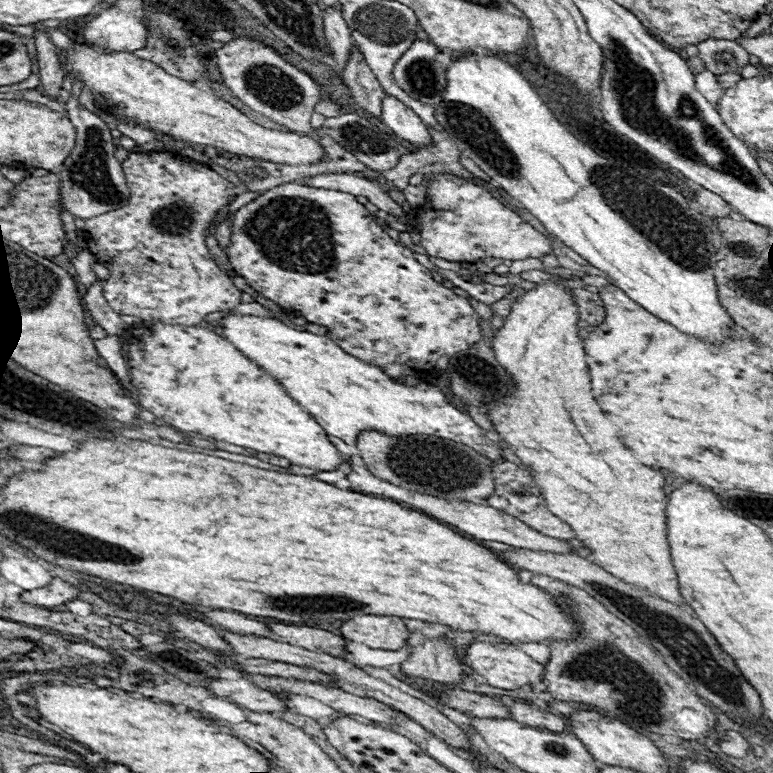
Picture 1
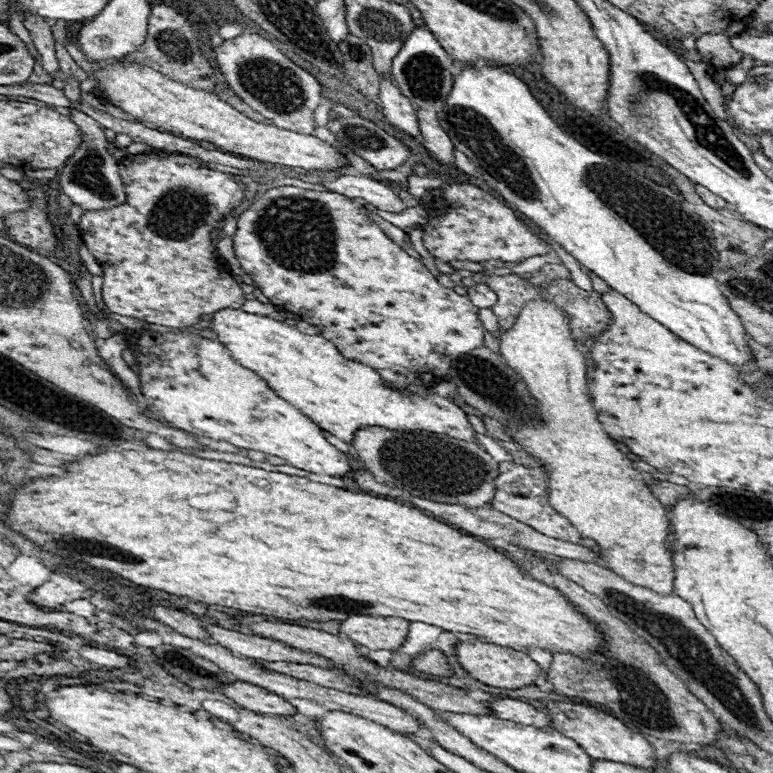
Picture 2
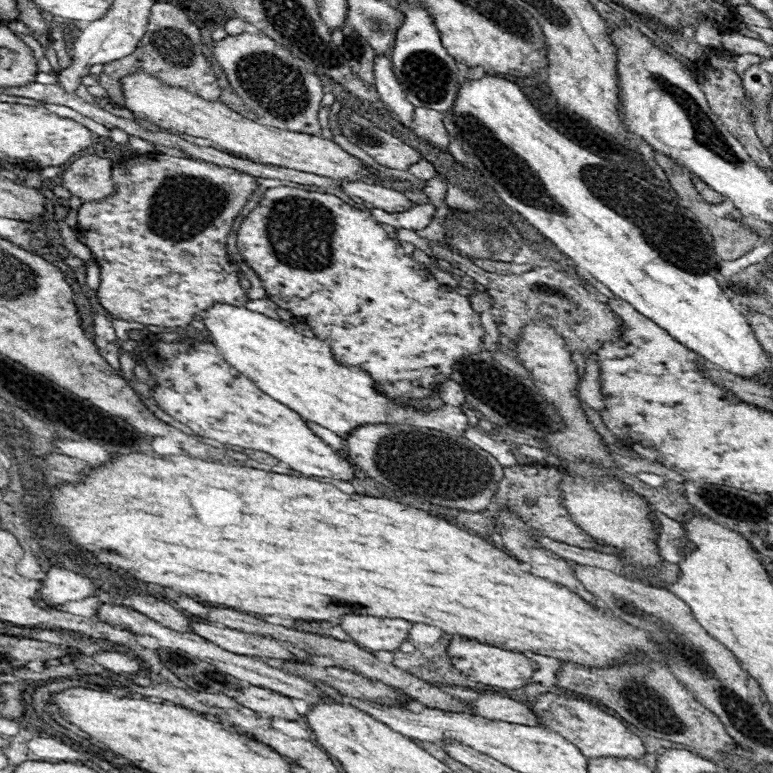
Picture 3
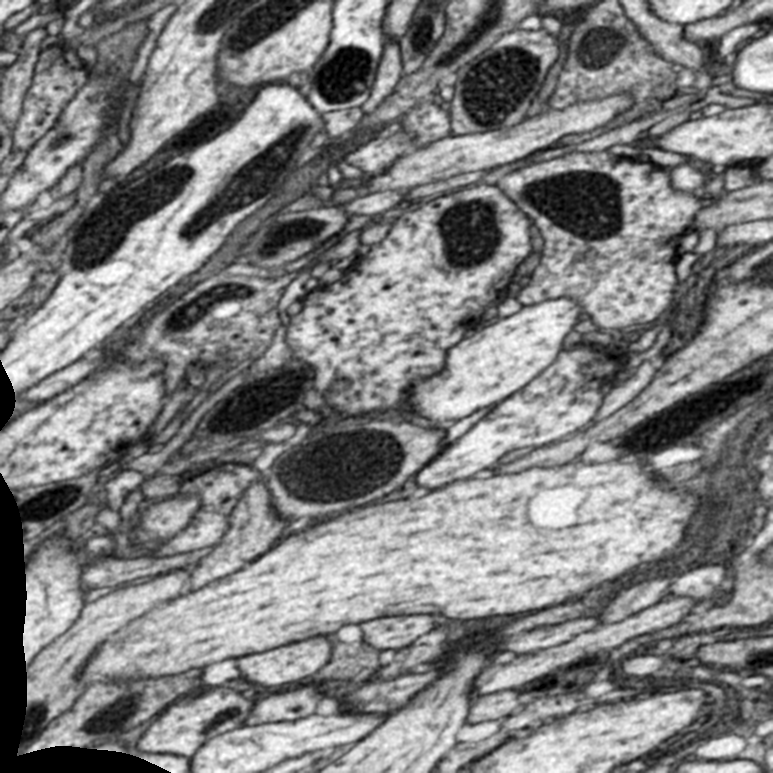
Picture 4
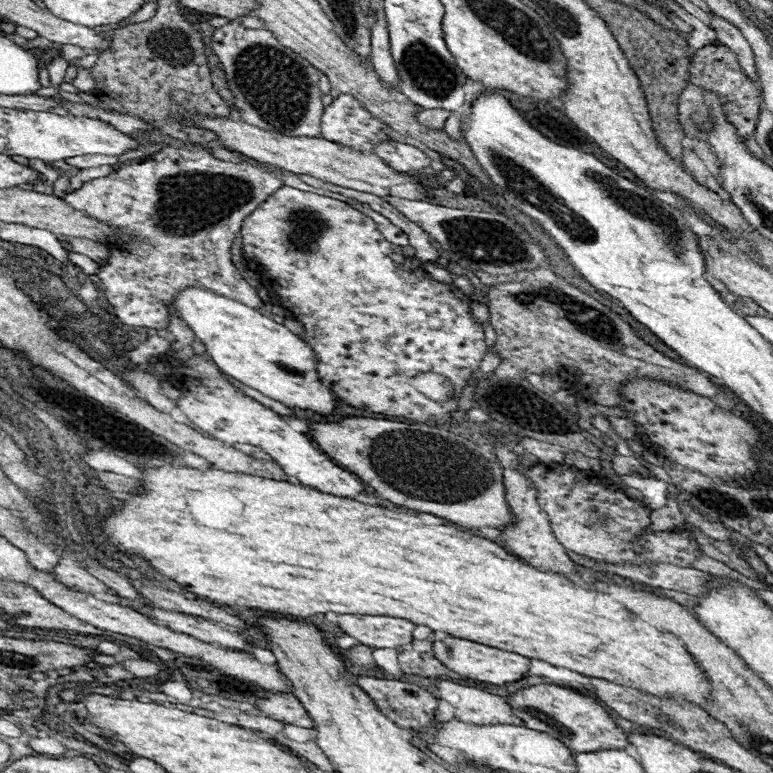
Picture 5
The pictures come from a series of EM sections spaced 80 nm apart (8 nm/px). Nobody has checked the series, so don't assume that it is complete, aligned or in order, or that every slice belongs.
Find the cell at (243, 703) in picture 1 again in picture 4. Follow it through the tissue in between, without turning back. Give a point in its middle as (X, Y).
(499, 705)

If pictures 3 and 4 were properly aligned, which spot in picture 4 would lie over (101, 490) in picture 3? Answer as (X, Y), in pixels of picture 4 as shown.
(671, 490)

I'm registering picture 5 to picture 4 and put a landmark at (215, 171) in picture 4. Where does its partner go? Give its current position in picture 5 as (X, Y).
(557, 171)

